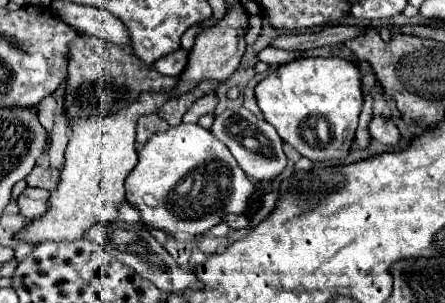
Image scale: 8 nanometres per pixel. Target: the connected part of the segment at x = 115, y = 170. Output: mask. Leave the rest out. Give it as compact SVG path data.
M142 95L138 103L128 109L122 109L116 115L108 117L90 117L90 121L76 121L72 125L72 137L66 147L66 163L62 167L60 185L52 191L50 209L42 219L34 219L18 235L20 239L42 243L42 241L74 241L84 235L94 223L112 223L118 219L118 203L124 201L124 181L128 173L138 163L134 137L136 121L142 115L154 113L170 95Z

